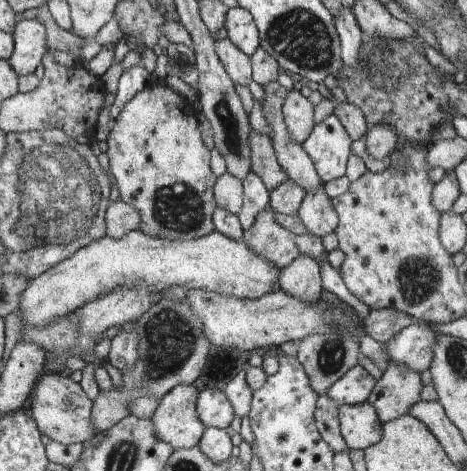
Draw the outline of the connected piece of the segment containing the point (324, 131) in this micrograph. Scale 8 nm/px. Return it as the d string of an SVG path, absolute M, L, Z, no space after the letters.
M334 113L315 124L303 142L304 150L324 183L345 175L351 145L350 135Z

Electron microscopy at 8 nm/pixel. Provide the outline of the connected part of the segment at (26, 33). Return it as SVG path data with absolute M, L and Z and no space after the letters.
M23 19L13 30L14 50L9 58L18 76L32 74L48 50L46 28L38 19Z

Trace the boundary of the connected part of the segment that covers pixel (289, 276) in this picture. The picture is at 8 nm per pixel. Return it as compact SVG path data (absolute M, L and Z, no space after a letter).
M306 254L294 258L281 269L279 284L284 291L300 298L302 302L316 302L322 297L320 266L312 256Z

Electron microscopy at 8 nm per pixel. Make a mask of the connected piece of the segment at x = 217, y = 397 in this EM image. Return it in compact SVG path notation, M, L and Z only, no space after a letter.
M204 389L197 400L197 414L205 428L224 429L234 418L234 406L225 391Z

